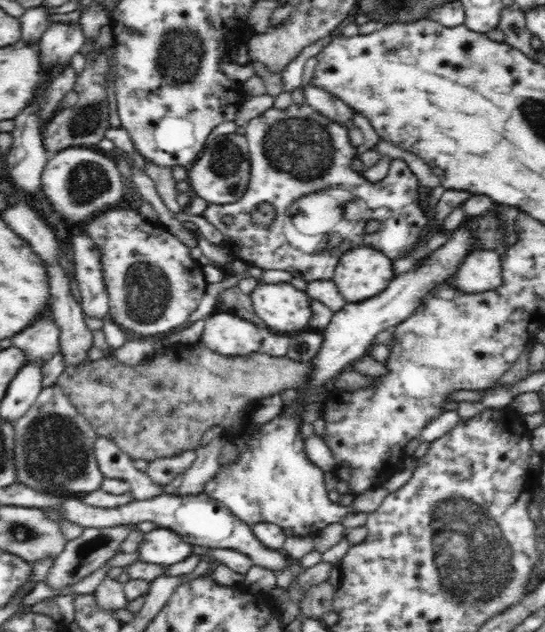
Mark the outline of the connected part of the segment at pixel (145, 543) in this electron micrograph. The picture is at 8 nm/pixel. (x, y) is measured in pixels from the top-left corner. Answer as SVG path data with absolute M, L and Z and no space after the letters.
M158 526L144 533L137 551L140 561L169 567L188 558L192 554L192 547L177 532Z

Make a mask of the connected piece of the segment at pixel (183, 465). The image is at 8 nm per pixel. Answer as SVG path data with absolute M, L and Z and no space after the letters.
M182 450L179 454L174 453L174 456L166 454L166 458L149 461L146 473L155 485L165 487L179 474L184 474L192 466L195 458L194 450Z

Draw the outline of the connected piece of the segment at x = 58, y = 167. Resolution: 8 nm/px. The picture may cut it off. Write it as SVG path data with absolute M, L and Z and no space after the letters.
M91 146L68 147L50 155L41 174L41 190L63 220L79 224L104 211L123 206L127 197L117 164Z

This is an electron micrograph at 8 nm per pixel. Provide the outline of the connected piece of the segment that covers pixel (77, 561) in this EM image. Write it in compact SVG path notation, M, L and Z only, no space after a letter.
M126 524L126 526L110 526L110 528L84 528L79 537L67 540L43 581L56 590L80 582L110 560L119 551L122 541L135 527L132 524Z

